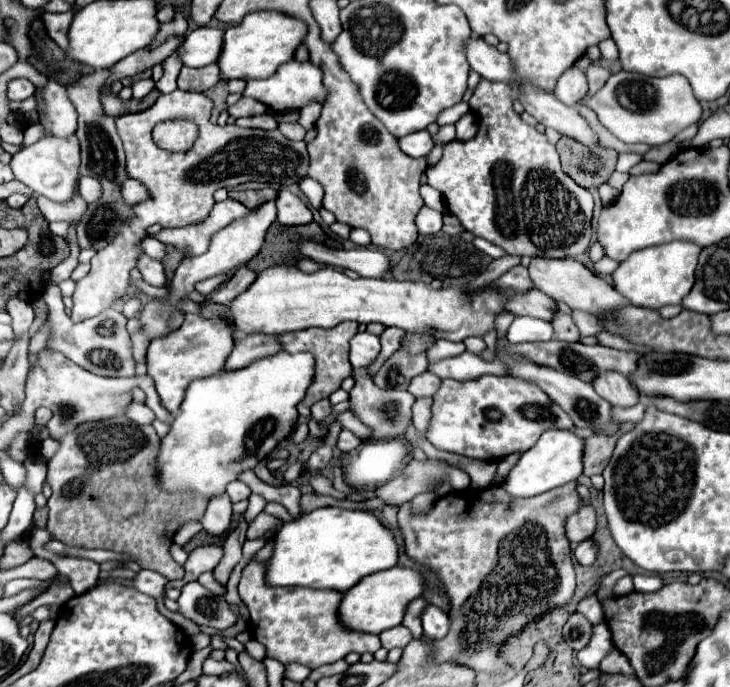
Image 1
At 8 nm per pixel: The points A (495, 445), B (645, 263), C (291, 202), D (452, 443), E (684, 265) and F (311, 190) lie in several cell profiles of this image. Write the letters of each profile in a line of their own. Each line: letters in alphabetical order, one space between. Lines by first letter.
A D
B E
C
F

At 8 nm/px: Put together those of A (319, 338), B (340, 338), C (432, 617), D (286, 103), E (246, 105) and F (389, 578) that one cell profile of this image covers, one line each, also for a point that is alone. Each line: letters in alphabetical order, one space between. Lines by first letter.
A B
C
D
E
F

